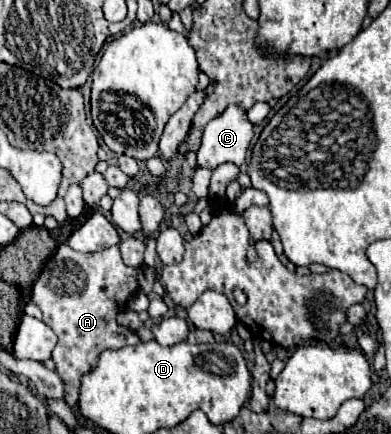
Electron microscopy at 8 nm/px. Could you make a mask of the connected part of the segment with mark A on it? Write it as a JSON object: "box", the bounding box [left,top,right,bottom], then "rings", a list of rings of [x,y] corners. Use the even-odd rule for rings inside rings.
{"box":[30,244,140,406],"rings":[[[60,244],[44,264],[40,276],[32,286],[30,298],[42,310],[42,320],[58,334],[58,344],[52,352],[52,360],[56,364],[56,374],[66,386],[64,396],[70,406],[78,404],[76,396],[80,378],[96,364],[96,358],[102,350],[140,344],[136,332],[130,332],[116,322],[118,312],[122,312],[118,302],[128,302],[136,292],[136,268],[122,262],[118,246],[82,254],[68,248],[68,244]]]}

